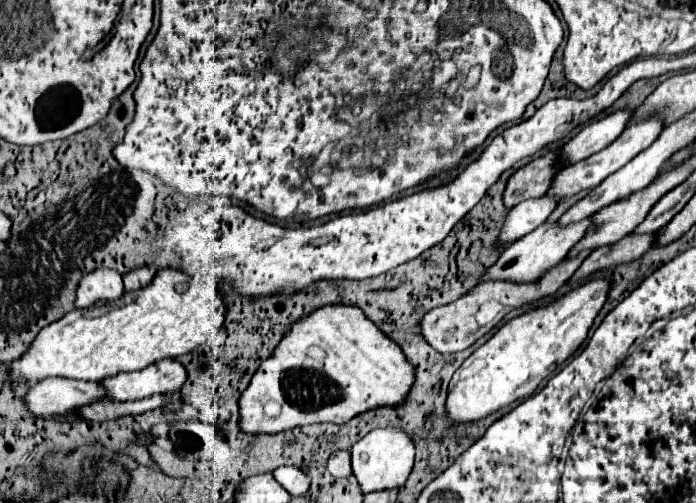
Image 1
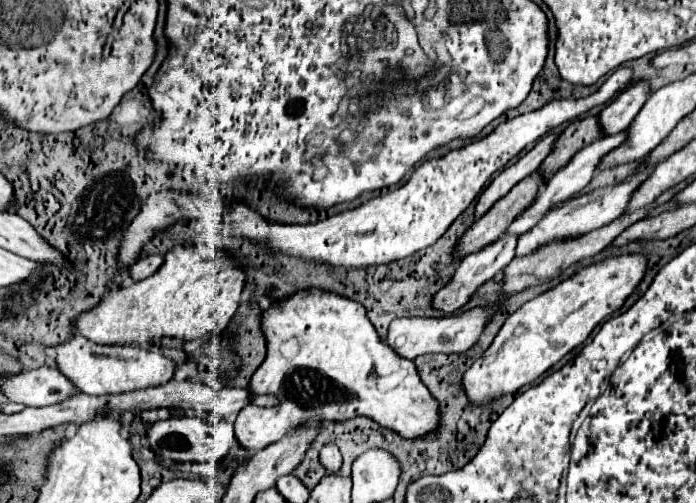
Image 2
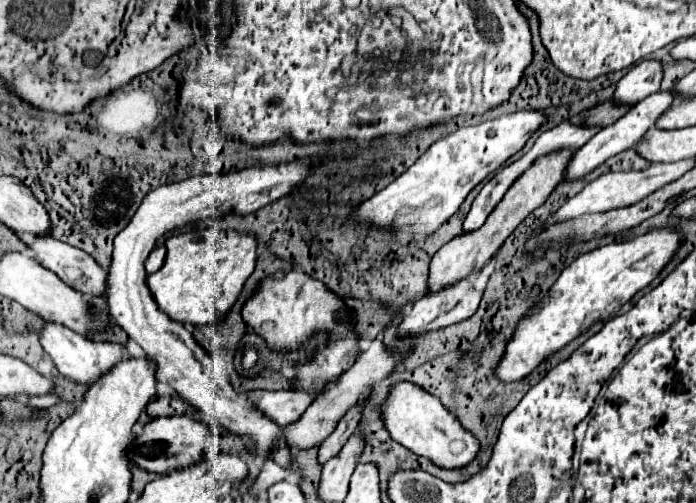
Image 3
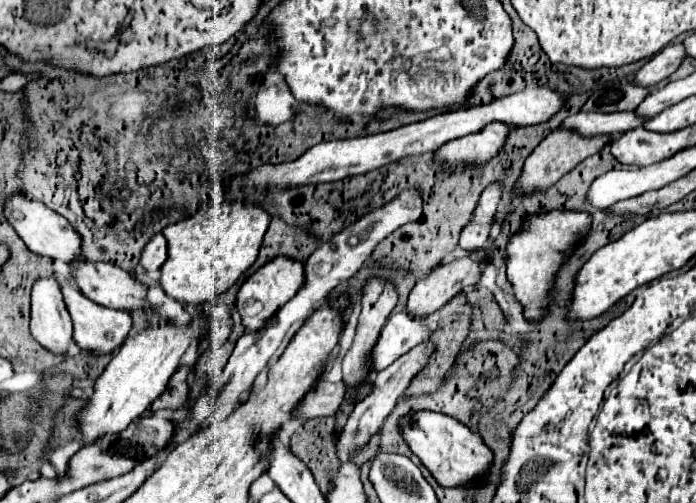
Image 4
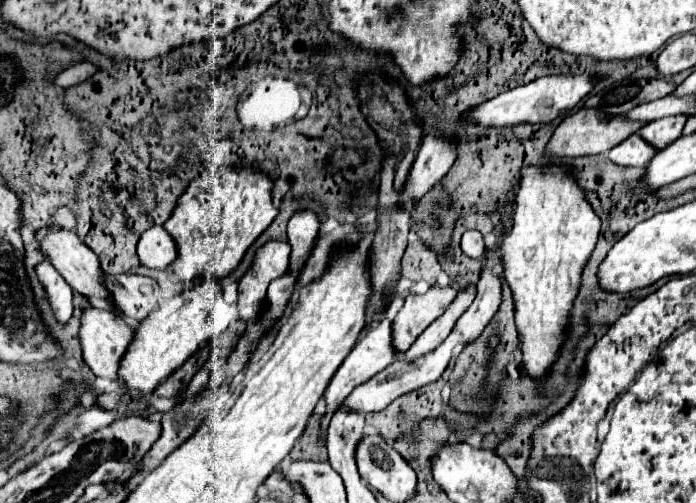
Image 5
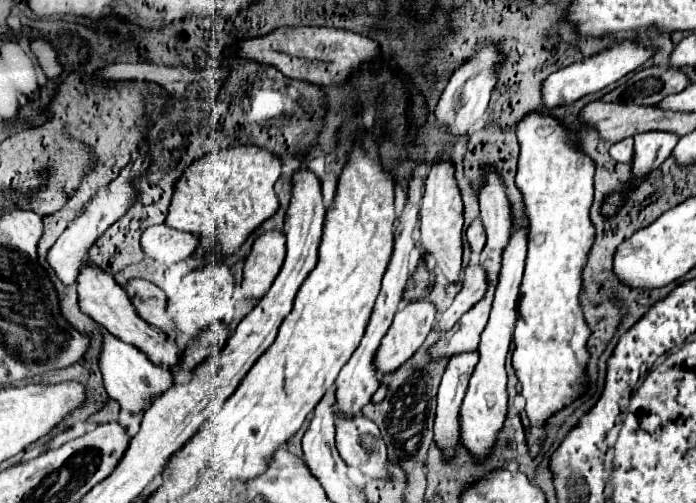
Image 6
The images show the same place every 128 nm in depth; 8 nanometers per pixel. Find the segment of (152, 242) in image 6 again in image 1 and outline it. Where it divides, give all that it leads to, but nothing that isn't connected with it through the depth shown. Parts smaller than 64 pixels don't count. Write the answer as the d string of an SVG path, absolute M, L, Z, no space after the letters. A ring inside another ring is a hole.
M138 268L138 270L124 274L124 290L132 292L138 288L146 288L152 282L154 274L156 274L154 268Z

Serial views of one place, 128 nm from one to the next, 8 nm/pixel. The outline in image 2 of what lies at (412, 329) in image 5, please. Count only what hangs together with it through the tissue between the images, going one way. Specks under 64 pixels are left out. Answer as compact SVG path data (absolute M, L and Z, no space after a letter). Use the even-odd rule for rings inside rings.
M534 172L532 176L518 182L504 198L500 198L476 224L464 234L464 240L460 240L460 248L456 256L464 258L466 254L478 252L484 248L484 244L490 244L492 240L498 240L500 234L506 232L506 228L514 222L514 218L532 204L538 188L542 186L540 174Z

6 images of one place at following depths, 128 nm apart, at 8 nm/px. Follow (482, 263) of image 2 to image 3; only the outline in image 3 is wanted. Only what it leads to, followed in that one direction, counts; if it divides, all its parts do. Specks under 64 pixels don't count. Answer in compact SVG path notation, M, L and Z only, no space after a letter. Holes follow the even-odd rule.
M472 274L472 276L464 278L464 280L458 280L456 284L450 284L450 286L440 288L438 292L428 292L426 296L422 296L422 298L414 304L412 312L404 316L404 320L402 320L400 328L398 328L398 332L400 332L400 334L408 334L408 332L410 332L410 334L424 334L424 332L428 332L428 330L438 330L438 328L456 324L456 322L460 322L460 320L464 320L464 318L470 318L470 316L476 312L476 308L478 308L478 304L480 304L480 298L482 298L482 294L484 294L482 290L476 290L476 288L474 288L474 280L476 280L476 278L478 278L478 274Z

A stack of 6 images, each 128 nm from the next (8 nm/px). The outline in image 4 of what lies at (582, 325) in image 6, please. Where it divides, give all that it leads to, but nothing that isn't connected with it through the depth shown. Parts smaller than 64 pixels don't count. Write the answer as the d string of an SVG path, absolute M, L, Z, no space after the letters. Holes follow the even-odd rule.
M552 210L552 212L530 218L524 224L522 232L508 240L506 274L514 286L516 298L520 302L524 302L526 316L532 316L532 320L536 320L536 316L540 316L540 300L544 300L544 296L548 294L548 284L552 284L554 272L558 272L560 264L564 262L564 256L568 256L568 248L572 248L572 244L576 244L576 240L580 240L580 236L584 236L584 232L588 232L590 222L592 220L590 220L588 212Z

